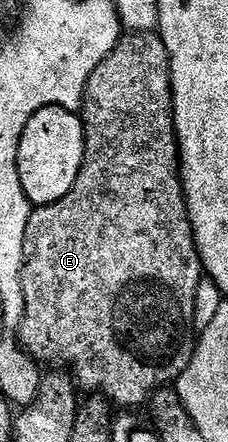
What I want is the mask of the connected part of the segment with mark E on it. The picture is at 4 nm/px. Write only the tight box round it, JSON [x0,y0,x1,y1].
[16,32,204,408]

